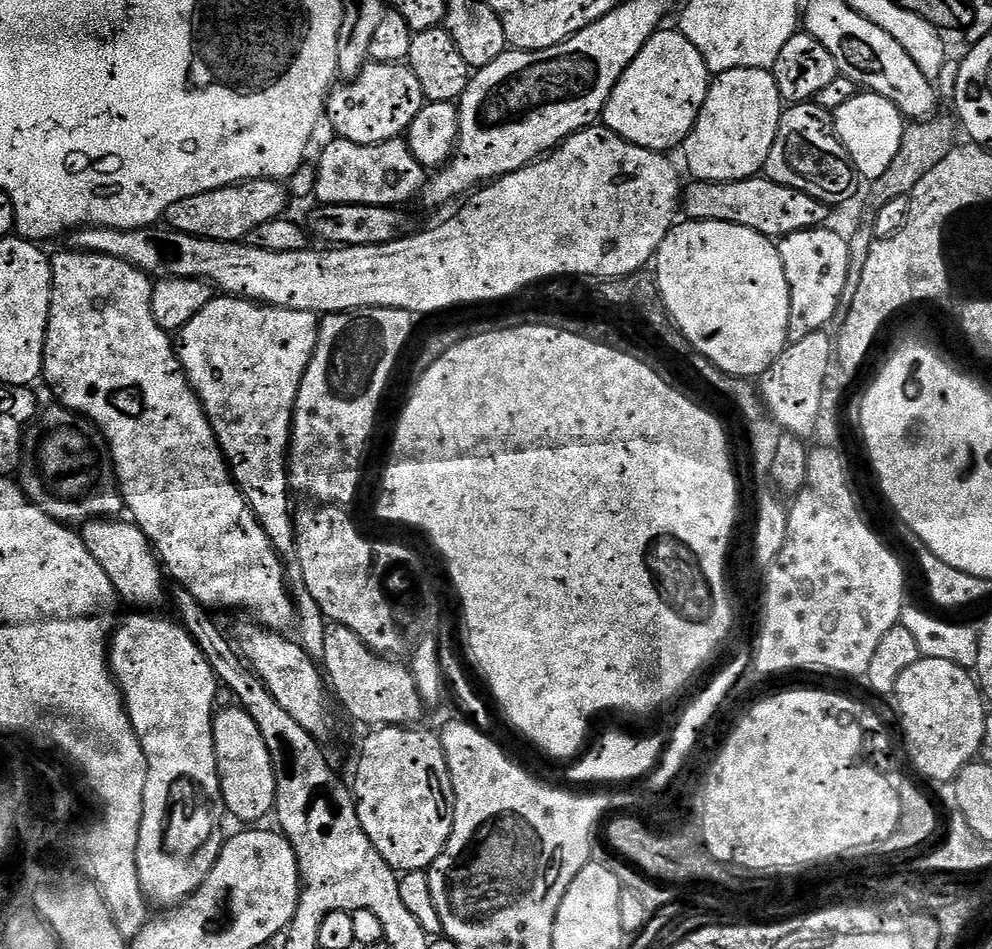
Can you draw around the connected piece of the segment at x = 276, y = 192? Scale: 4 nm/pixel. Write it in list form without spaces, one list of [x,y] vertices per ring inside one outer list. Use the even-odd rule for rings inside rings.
[[[243,180],[241,184],[231,184],[218,190],[210,190],[206,194],[194,194],[194,198],[182,198],[182,202],[174,202],[166,213],[166,224],[171,231],[181,232],[187,236],[197,236],[203,240],[221,240],[227,244],[243,241],[251,237],[252,231],[266,222],[283,217],[286,188],[278,180]]]

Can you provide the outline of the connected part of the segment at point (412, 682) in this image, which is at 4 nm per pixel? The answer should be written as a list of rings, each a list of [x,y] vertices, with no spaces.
[[[329,623],[326,630],[326,646],[322,657],[322,672],[334,693],[335,699],[344,703],[344,708],[356,720],[368,726],[416,726],[426,711],[416,676],[408,673],[400,664],[395,664],[387,655],[375,652],[364,644],[354,630]]]

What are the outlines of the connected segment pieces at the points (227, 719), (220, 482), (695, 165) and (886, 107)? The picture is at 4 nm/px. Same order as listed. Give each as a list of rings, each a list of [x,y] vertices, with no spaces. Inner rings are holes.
[[[239,706],[221,707],[212,718],[214,726],[214,750],[220,775],[220,789],[227,815],[241,820],[241,825],[252,826],[276,806],[276,779],[270,750],[262,742],[262,730]]]
[[[67,250],[68,252],[60,252],[57,256],[51,257],[50,263],[52,265],[52,297],[50,298],[50,314],[48,315],[48,333],[46,334],[46,342],[44,343],[44,370],[42,373],[43,383],[48,383],[52,387],[52,392],[56,395],[55,399],[64,407],[70,409],[71,412],[79,412],[82,416],[87,416],[103,434],[104,440],[108,444],[108,452],[112,456],[112,467],[116,470],[116,481],[120,483],[120,497],[124,499],[124,506],[129,516],[131,523],[135,524],[137,528],[142,530],[142,534],[146,534],[146,538],[151,542],[152,547],[163,567],[166,569],[167,575],[172,576],[177,581],[175,582],[179,587],[190,590],[190,594],[194,594],[194,598],[198,598],[198,602],[204,605],[209,610],[215,608],[241,608],[244,612],[249,612],[251,619],[255,621],[259,627],[267,628],[269,630],[284,630],[284,627],[291,625],[296,618],[296,607],[292,605],[292,597],[288,586],[288,577],[284,567],[283,560],[280,559],[278,553],[274,550],[274,546],[270,542],[270,538],[266,538],[266,530],[262,530],[262,526],[258,522],[258,518],[252,513],[252,508],[246,502],[246,498],[240,492],[240,487],[236,485],[236,481],[232,479],[232,469],[227,460],[224,459],[224,451],[220,448],[220,444],[216,441],[214,430],[208,421],[208,415],[204,413],[204,407],[200,405],[200,399],[196,397],[196,391],[192,389],[192,385],[188,383],[188,376],[184,373],[184,369],[180,367],[180,357],[177,349],[174,347],[174,340],[167,332],[163,332],[158,326],[158,322],[152,313],[152,290],[154,287],[153,281],[144,272],[138,271],[132,264],[127,264],[125,260],[118,258],[110,258],[103,256],[97,252],[81,252],[79,250]]]
[[[739,68],[719,73],[709,83],[706,102],[682,145],[691,179],[725,184],[759,177],[766,158],[770,158],[781,111],[780,91],[769,69]]]
[[[867,90],[851,96],[843,106],[838,106],[834,114],[836,137],[852,159],[853,168],[868,182],[877,180],[886,171],[886,166],[894,162],[898,146],[902,146],[905,127],[906,117],[897,110],[894,102]]]

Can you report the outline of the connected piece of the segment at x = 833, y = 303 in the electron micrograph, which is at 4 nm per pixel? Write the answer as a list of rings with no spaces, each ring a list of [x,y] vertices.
[[[821,226],[779,237],[782,270],[786,272],[786,282],[790,286],[788,338],[791,342],[802,342],[806,334],[825,331],[832,315],[841,311],[842,301],[849,287],[850,243],[830,229],[831,227]]]

